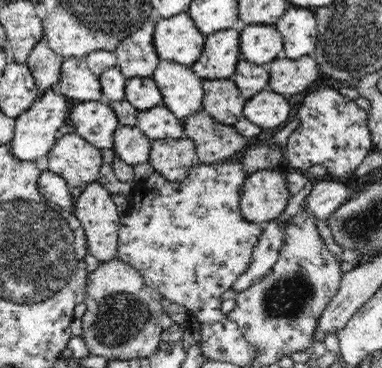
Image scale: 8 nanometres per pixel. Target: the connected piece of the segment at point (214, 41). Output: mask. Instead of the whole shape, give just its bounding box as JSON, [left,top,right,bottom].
[191,31,241,80]

